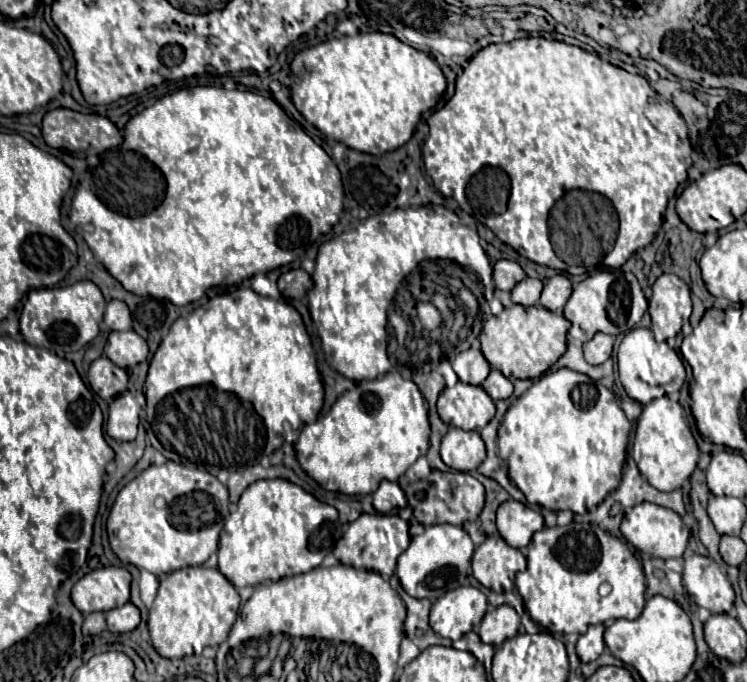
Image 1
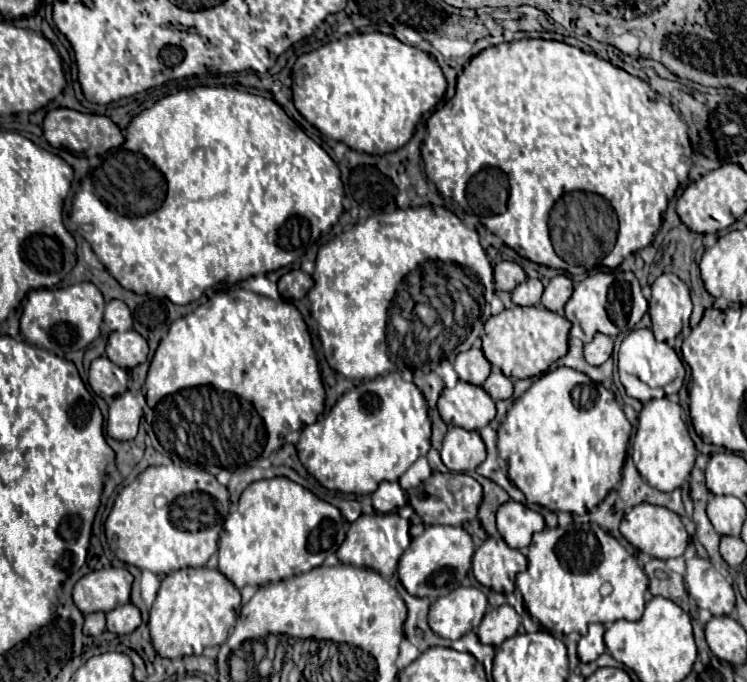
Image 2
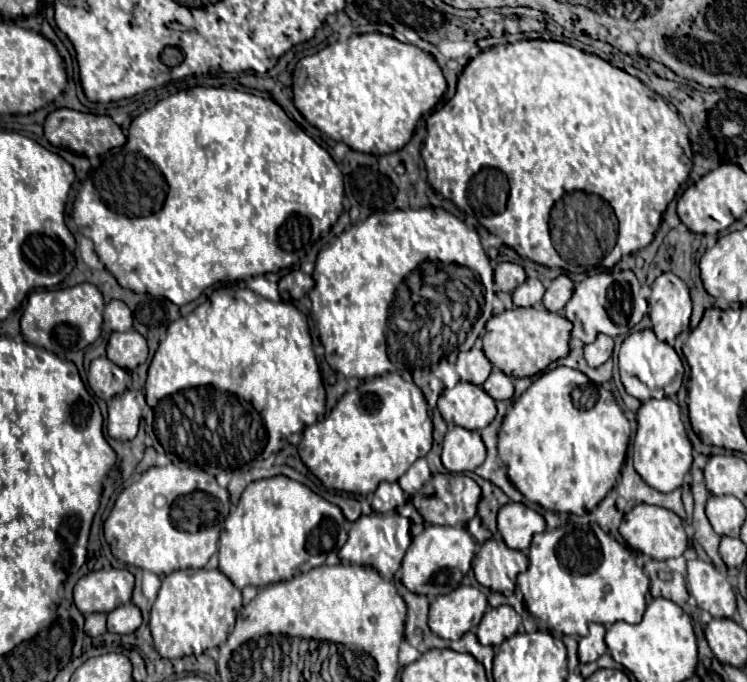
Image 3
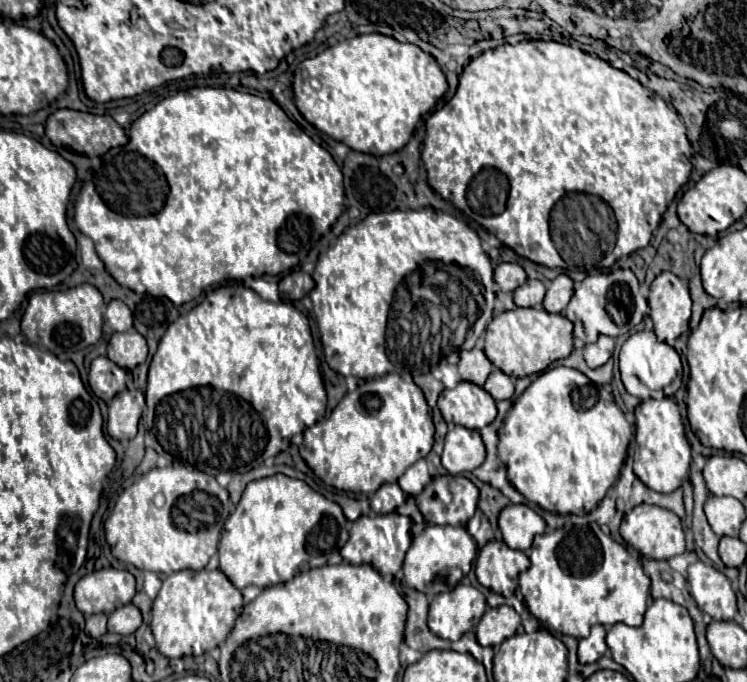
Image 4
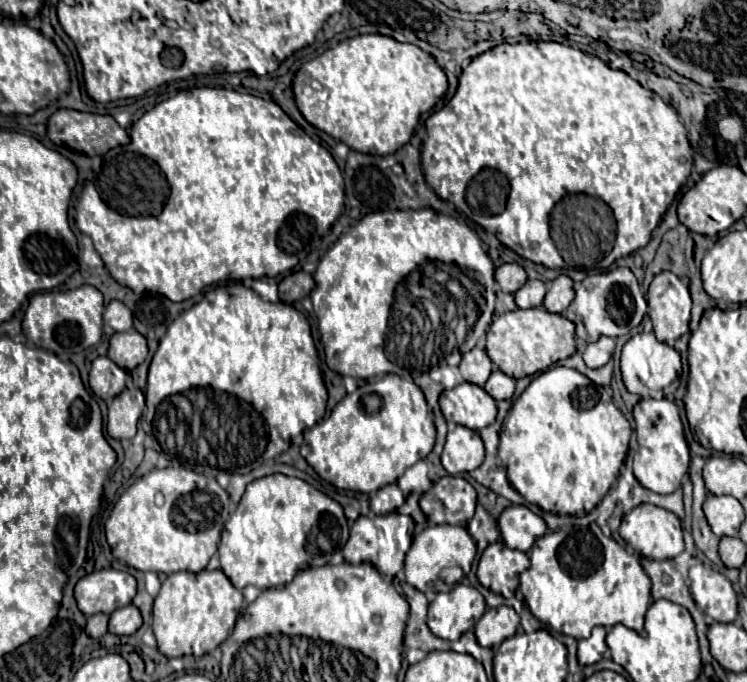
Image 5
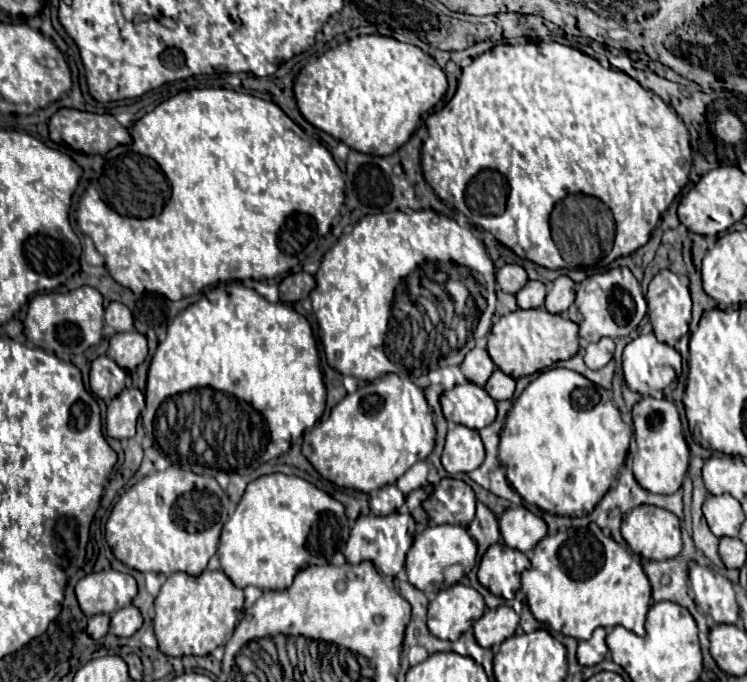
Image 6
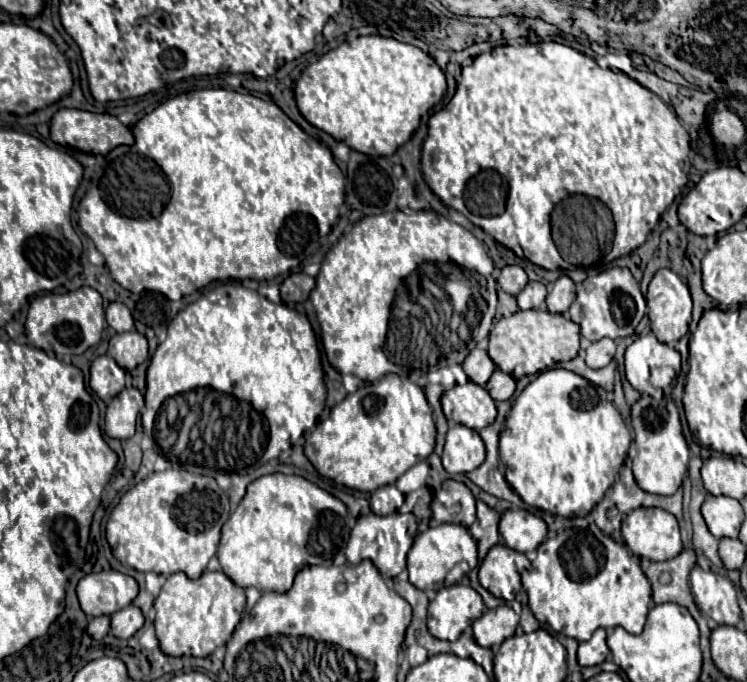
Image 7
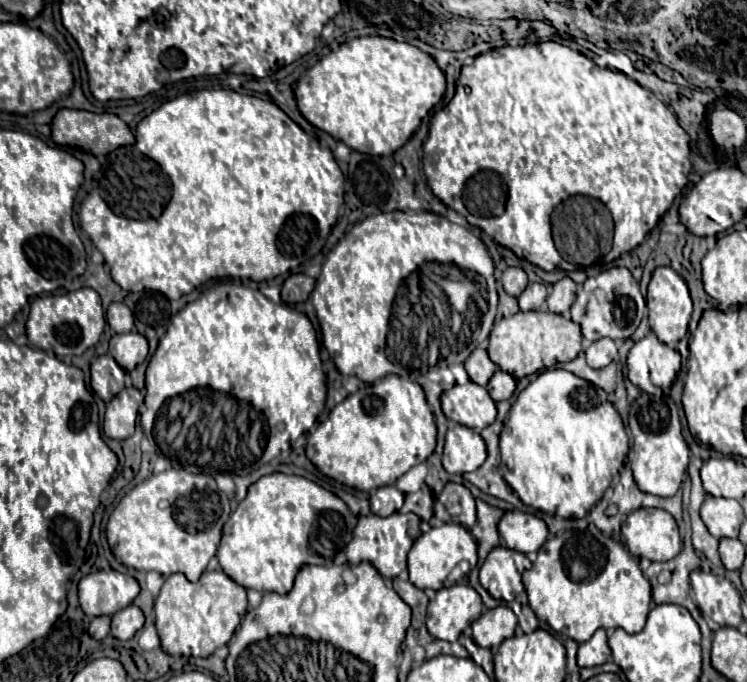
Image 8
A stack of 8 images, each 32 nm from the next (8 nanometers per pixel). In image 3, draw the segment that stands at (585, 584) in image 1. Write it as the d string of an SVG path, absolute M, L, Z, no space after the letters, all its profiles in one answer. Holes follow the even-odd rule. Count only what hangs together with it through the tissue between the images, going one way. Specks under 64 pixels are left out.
M584 524L584 526L566 526L566 528L554 528L548 532L540 532L532 538L532 544L528 548L528 560L530 566L526 572L517 576L516 586L522 592L524 604L528 612L546 624L550 632L556 634L588 634L588 624L614 624L618 620L638 624L642 620L642 614L646 610L646 594L650 580L644 574L644 570L636 564L634 552L630 552L626 546L616 542L610 534L606 534L596 524ZM610 584L612 592L602 594L602 588Z

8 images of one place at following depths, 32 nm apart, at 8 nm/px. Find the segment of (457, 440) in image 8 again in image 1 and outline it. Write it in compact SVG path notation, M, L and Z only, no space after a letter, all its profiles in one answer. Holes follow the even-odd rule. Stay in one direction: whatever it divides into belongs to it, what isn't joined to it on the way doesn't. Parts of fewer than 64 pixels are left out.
M450 428L448 434L442 438L440 456L446 466L460 472L470 472L484 462L486 448L478 432Z

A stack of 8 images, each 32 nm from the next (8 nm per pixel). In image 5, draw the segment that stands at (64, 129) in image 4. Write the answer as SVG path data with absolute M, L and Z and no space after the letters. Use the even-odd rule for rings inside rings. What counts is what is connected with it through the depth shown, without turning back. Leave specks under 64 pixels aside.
M60 108L48 118L48 138L56 146L68 146L76 152L82 152L86 156L102 156L110 148L124 146L128 144L130 136L122 126L112 116L100 116L100 114L88 114L88 112L78 112L78 110L66 110Z

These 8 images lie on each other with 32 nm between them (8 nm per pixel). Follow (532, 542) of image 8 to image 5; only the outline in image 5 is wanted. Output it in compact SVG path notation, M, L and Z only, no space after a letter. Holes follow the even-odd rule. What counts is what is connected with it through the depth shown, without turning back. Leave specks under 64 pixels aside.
M508 506L500 518L498 528L508 548L528 552L538 536L546 534L546 522L528 506Z

